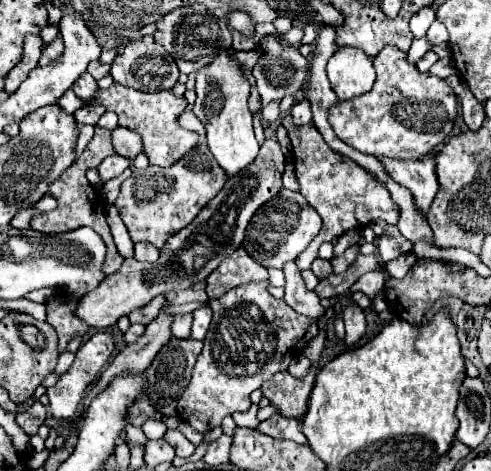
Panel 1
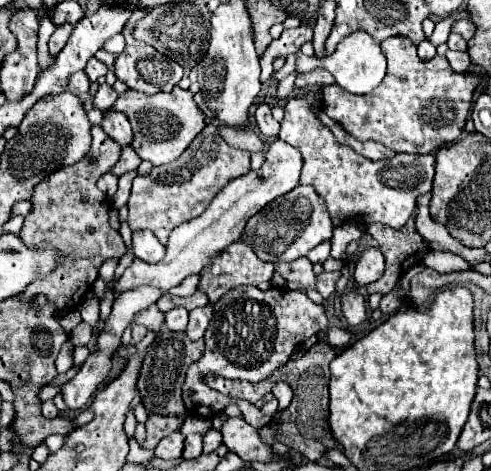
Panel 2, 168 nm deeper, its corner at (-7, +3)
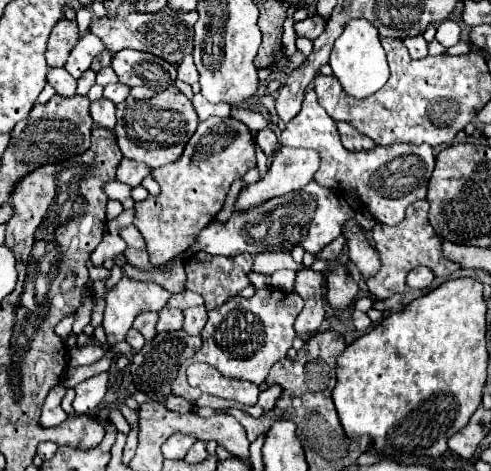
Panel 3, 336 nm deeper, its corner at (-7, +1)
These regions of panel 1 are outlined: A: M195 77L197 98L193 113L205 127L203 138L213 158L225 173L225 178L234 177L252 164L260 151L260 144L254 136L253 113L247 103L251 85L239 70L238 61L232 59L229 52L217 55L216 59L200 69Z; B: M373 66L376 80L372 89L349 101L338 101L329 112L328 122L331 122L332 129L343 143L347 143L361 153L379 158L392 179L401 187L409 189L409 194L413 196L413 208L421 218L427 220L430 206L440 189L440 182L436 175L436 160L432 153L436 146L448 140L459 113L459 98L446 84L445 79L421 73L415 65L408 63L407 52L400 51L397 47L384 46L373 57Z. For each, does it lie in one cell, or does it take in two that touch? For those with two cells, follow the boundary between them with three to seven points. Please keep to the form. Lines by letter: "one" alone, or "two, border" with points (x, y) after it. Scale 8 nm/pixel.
A: one
B: two, border (432, 154), (416, 159), (388, 157), (380, 159)

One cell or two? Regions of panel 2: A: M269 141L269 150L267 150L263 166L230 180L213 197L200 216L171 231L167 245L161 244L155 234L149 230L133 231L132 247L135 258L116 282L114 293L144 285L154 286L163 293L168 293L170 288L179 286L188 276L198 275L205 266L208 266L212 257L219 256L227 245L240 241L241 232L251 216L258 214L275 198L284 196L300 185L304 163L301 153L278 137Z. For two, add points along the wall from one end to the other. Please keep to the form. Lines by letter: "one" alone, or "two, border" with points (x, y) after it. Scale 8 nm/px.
A: two, border (166, 245), (164, 256), (156, 262), (149, 262), (135, 257)

